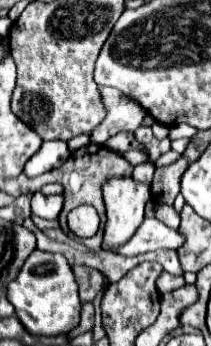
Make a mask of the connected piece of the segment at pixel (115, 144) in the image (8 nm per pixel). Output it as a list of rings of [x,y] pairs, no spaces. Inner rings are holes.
[[[120,131],[120,133],[116,133],[116,135],[110,137],[104,145],[106,145],[108,149],[116,151],[116,153],[124,153],[124,151],[128,151],[128,149],[138,149],[138,151],[142,151],[144,155],[148,155],[148,151],[142,147],[142,143],[136,141],[134,133],[128,133],[128,131]]]

